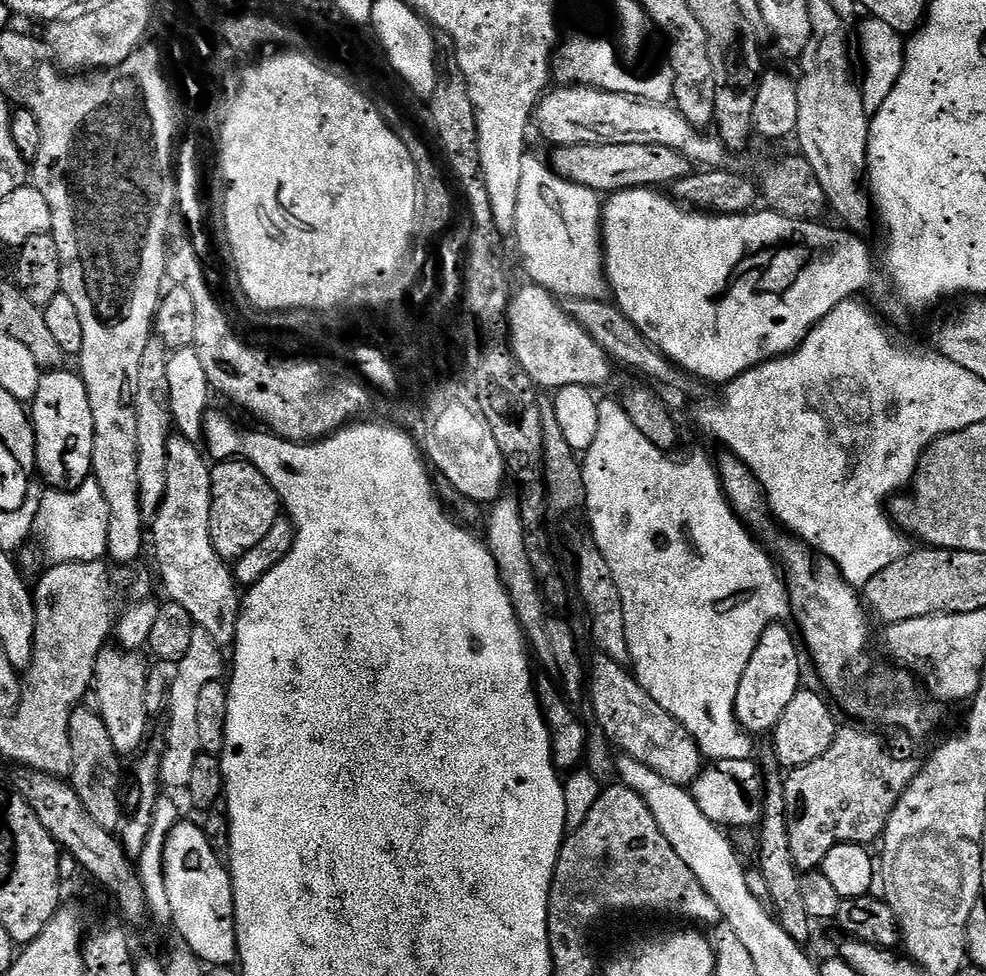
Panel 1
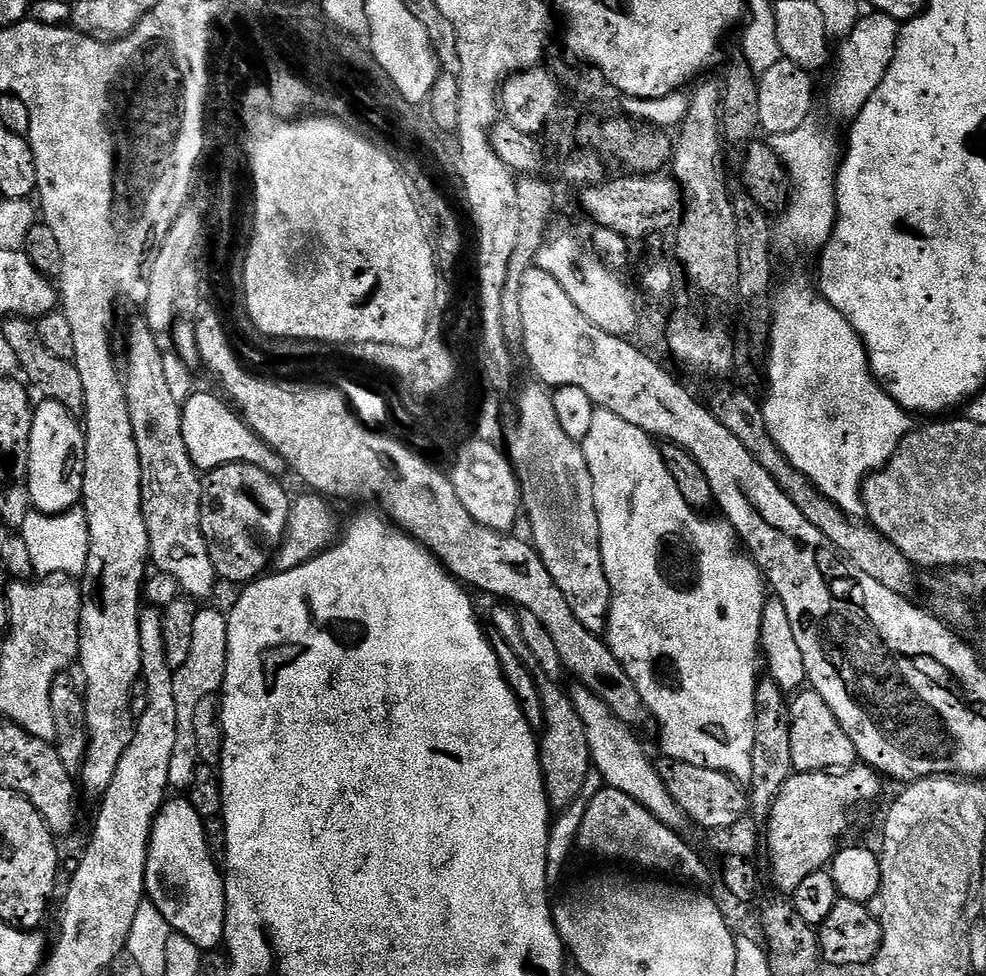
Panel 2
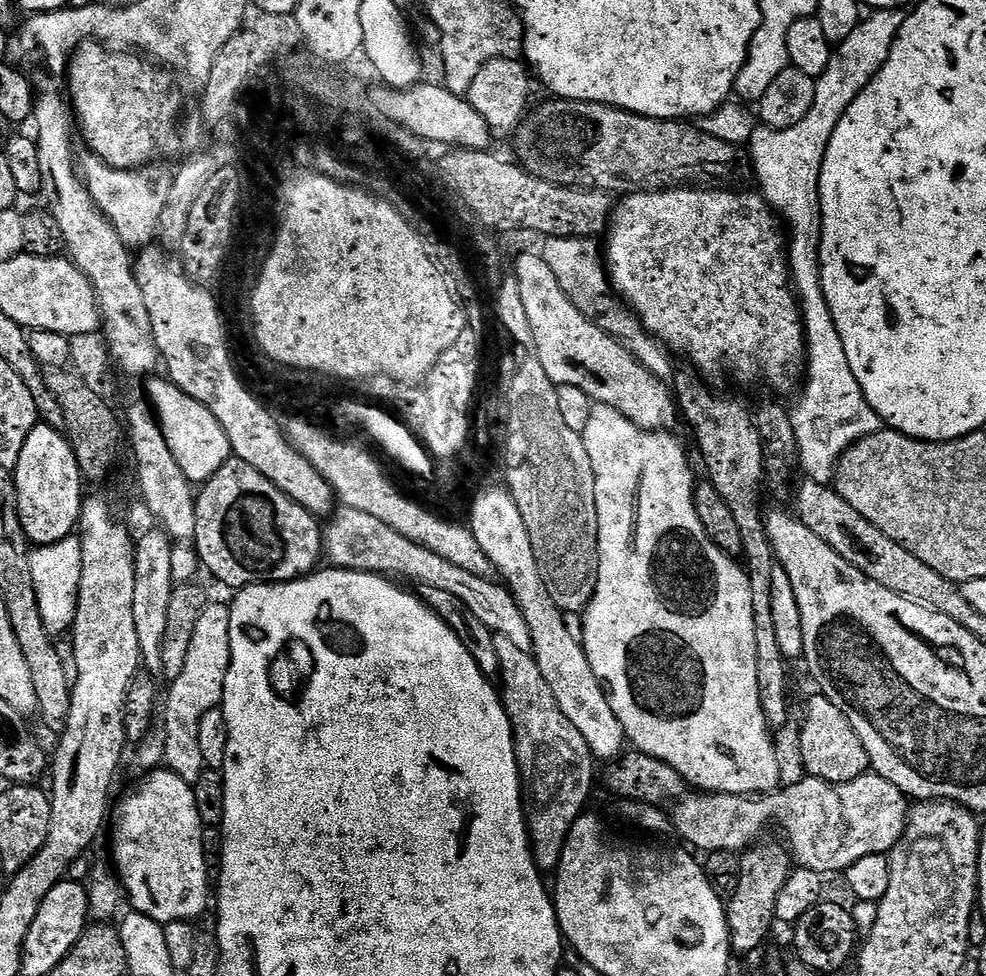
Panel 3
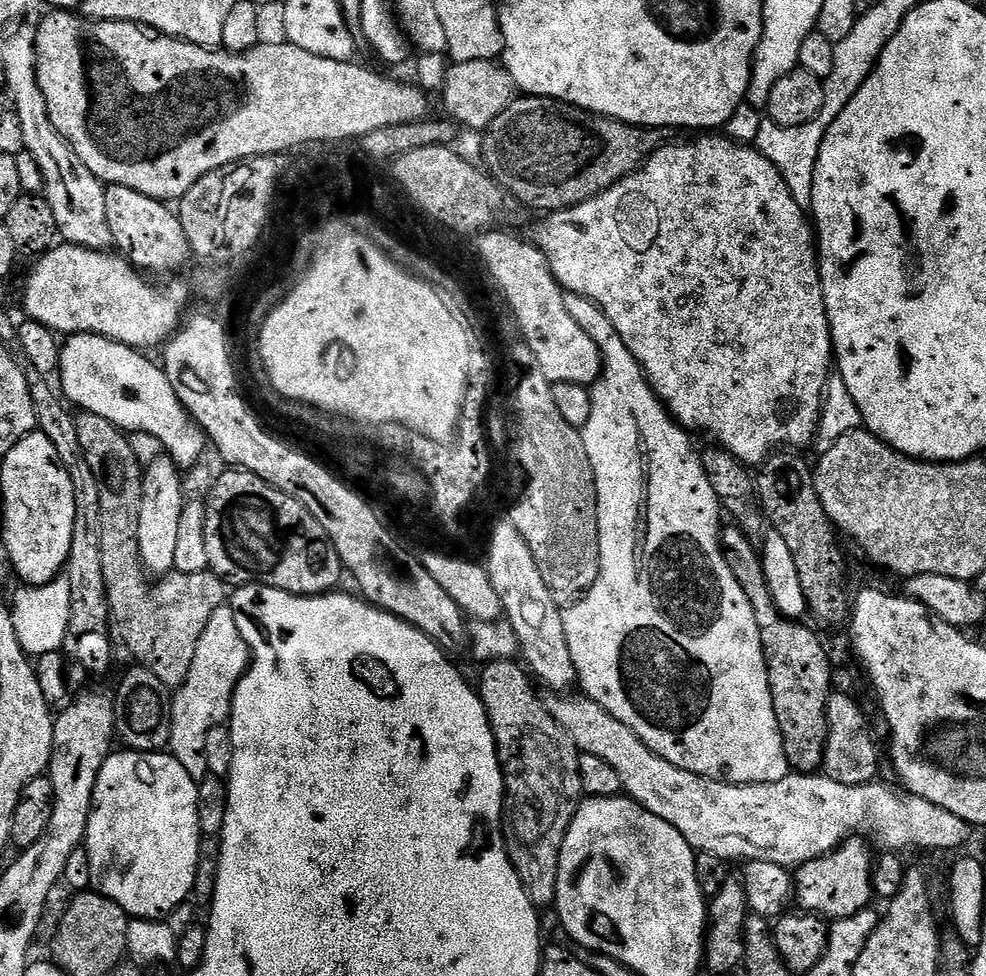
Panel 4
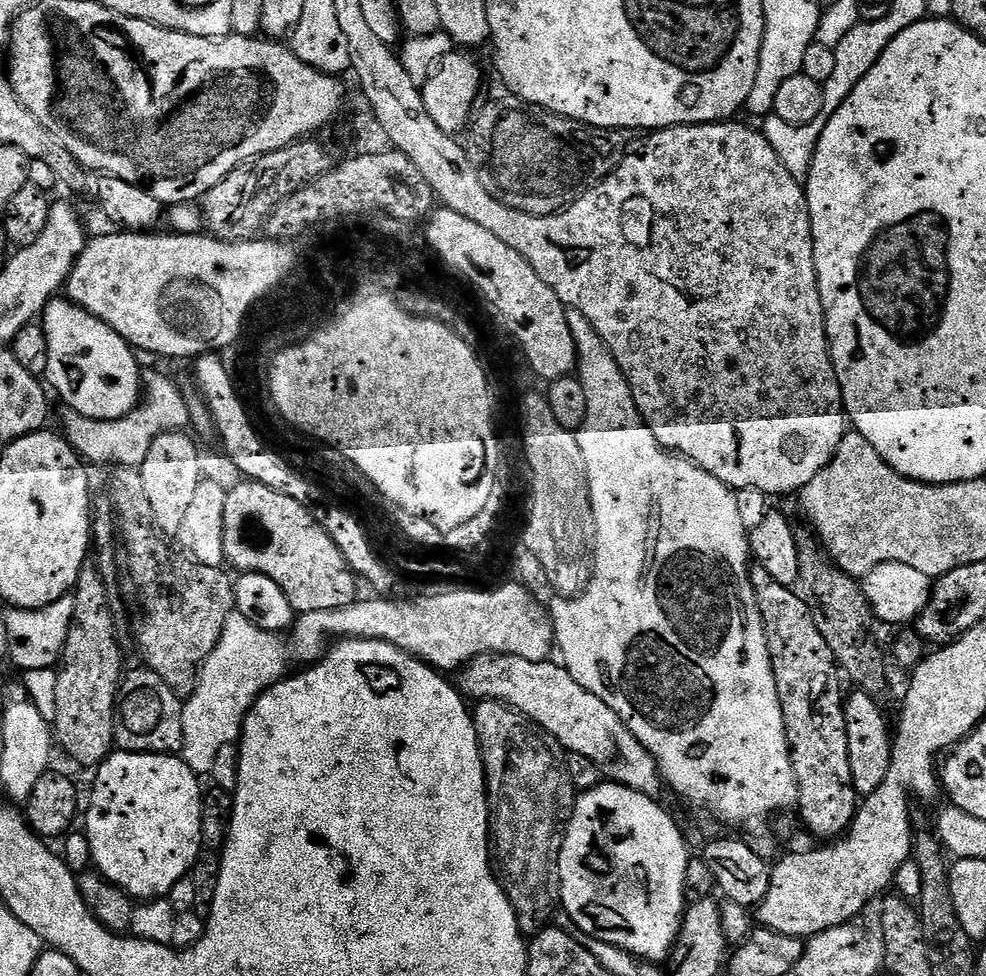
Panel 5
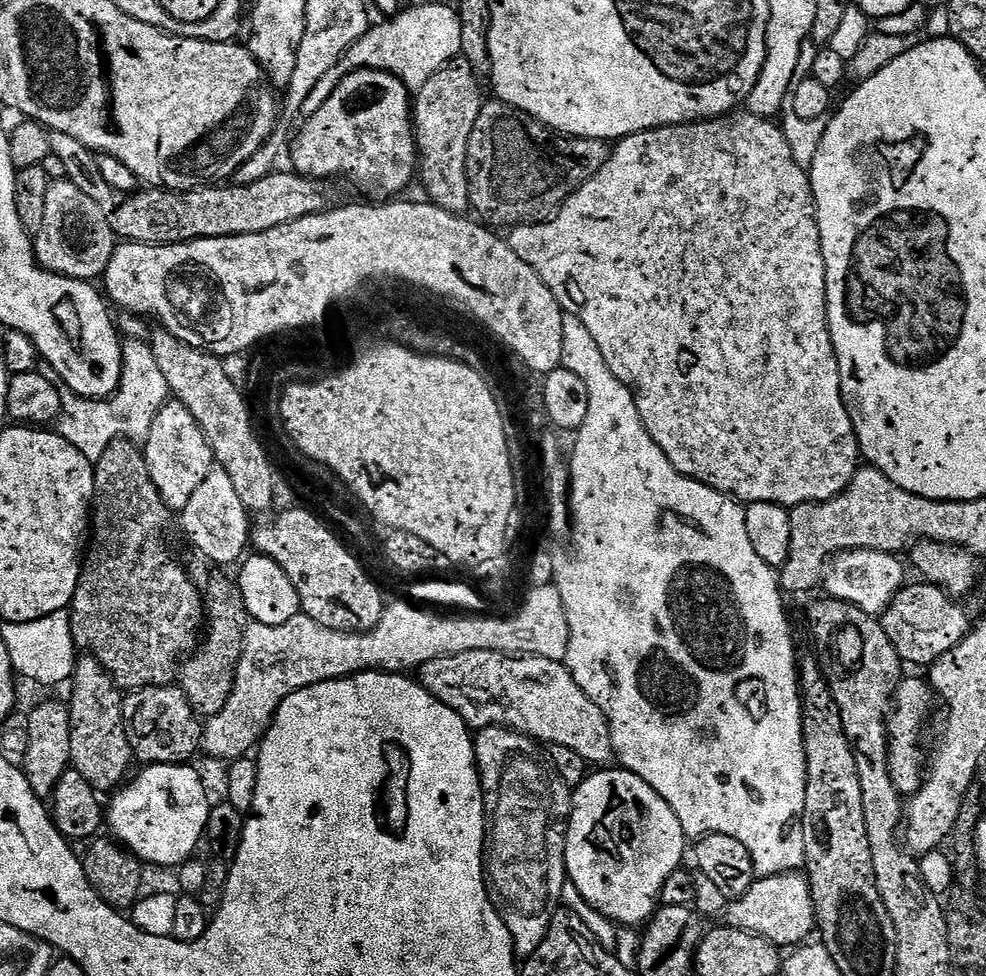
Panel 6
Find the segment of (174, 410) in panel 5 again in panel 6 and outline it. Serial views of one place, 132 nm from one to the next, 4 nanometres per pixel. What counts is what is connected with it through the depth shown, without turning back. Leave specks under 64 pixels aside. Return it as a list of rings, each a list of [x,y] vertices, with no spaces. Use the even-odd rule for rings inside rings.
[[[132,340],[123,345],[123,370],[120,384],[107,400],[88,400],[68,389],[60,394],[61,411],[56,430],[93,464],[105,453],[106,446],[116,440],[142,444],[149,436],[154,418],[167,403],[170,393],[166,378],[154,362],[151,343]]]

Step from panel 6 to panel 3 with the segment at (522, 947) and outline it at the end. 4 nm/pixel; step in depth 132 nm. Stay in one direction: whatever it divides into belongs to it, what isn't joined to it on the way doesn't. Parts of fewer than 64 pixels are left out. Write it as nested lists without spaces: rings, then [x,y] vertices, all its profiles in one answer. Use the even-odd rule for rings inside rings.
[[[493,633],[494,650],[498,653],[500,663],[499,683],[502,685],[504,709],[510,718],[510,726],[514,734],[516,761],[520,771],[520,783],[524,797],[524,818],[528,822],[528,840],[532,843],[532,857],[541,873],[548,874],[560,864],[562,850],[566,846],[566,838],[579,816],[585,815],[588,799],[592,796],[592,764],[594,757],[590,746],[586,746],[586,738],[578,734],[577,728],[570,723],[570,718],[562,714],[550,685],[538,670],[538,662],[531,652],[521,650],[513,640]]]

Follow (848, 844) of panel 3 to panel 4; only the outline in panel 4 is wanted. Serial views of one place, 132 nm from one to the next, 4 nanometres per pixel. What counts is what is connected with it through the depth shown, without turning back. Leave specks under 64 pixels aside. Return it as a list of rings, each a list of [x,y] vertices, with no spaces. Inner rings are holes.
[[[576,694],[549,695],[546,703],[550,714],[568,731],[570,738],[576,743],[581,753],[595,754],[596,757],[603,758],[609,766],[614,766],[614,770],[618,770],[618,778],[622,778],[624,792],[643,808],[650,810],[650,814],[658,814],[658,818],[662,818],[662,822],[670,822],[670,826],[674,826],[674,830],[678,830],[678,834],[682,834],[682,838],[686,838],[686,842],[696,852],[718,854],[718,858],[729,862],[735,862],[735,860],[740,860],[739,862],[747,862],[749,860],[774,862],[783,868],[795,870],[801,864],[810,862],[819,856],[824,856],[827,852],[833,852],[845,840],[855,837],[857,834],[863,834],[868,838],[876,836],[877,842],[881,844],[881,849],[884,850],[905,850],[904,848],[912,847],[937,848],[940,852],[948,852],[951,848],[962,847],[968,840],[970,825],[962,818],[958,818],[958,814],[950,814],[950,810],[942,810],[942,806],[934,806],[934,802],[926,802],[926,798],[918,798],[911,794],[905,794],[903,791],[901,791],[902,793],[895,792],[897,790],[895,787],[883,782],[873,782],[871,784],[863,784],[862,786],[842,786],[842,782],[834,782],[823,774],[789,774],[786,778],[782,778],[778,782],[770,782],[769,784],[725,784],[722,780],[711,780],[705,776],[694,774],[690,770],[682,770],[678,766],[674,766],[674,762],[666,762],[666,758],[654,754],[654,750],[650,750],[646,746],[646,742],[642,742],[642,738],[638,738],[638,734],[634,734],[634,730],[630,730],[630,726],[618,722],[618,718],[614,718],[614,714],[610,714],[601,704],[596,704],[583,694],[572,695]]]

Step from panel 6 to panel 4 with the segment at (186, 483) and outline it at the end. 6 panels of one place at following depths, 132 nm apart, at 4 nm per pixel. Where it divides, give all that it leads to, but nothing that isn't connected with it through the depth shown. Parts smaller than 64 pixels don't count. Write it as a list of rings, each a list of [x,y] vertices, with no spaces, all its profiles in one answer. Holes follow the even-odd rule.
[[[160,454],[152,465],[144,468],[142,510],[138,514],[138,548],[145,572],[156,578],[163,578],[174,569],[178,525],[186,503],[184,484],[180,481],[180,475],[182,475],[180,465],[167,454]]]

